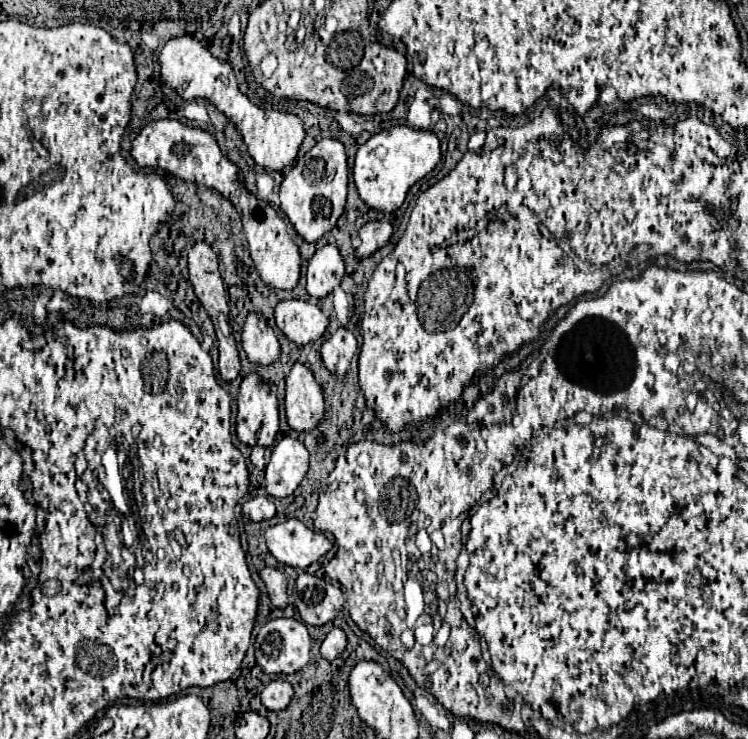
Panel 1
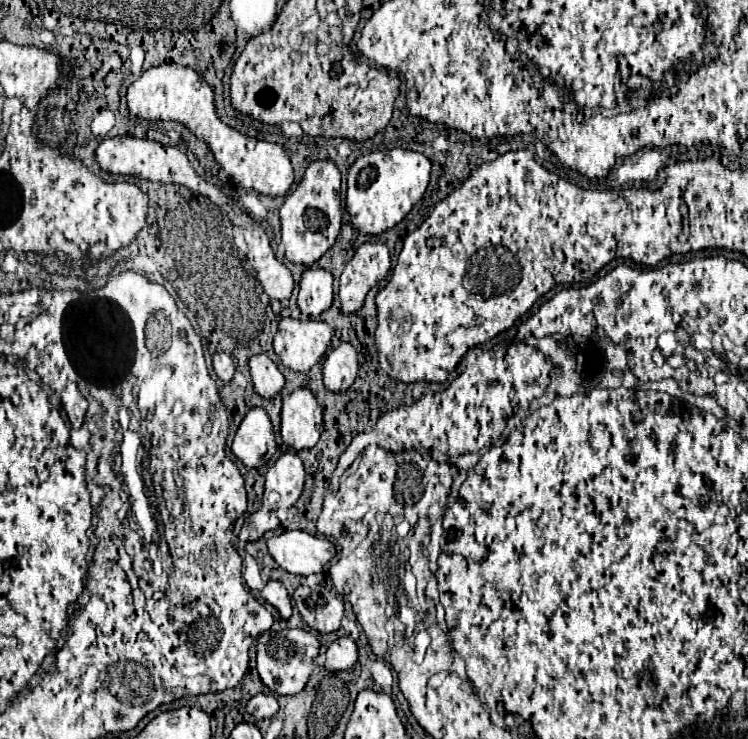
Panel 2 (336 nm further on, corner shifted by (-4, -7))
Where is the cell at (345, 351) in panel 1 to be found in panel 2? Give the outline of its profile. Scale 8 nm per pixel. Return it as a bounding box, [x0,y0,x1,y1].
[323,342,359,392]

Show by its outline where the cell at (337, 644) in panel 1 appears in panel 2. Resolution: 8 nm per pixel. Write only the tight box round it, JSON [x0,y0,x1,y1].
[325,636,357,672]

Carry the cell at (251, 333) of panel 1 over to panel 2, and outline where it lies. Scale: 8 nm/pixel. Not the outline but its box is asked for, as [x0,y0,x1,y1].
[249,354,285,398]

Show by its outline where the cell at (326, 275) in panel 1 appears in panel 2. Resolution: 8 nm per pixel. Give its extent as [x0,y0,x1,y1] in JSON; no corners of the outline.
[299,268,333,316]

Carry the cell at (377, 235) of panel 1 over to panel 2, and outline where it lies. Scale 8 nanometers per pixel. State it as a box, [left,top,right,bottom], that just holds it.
[341,242,391,312]

